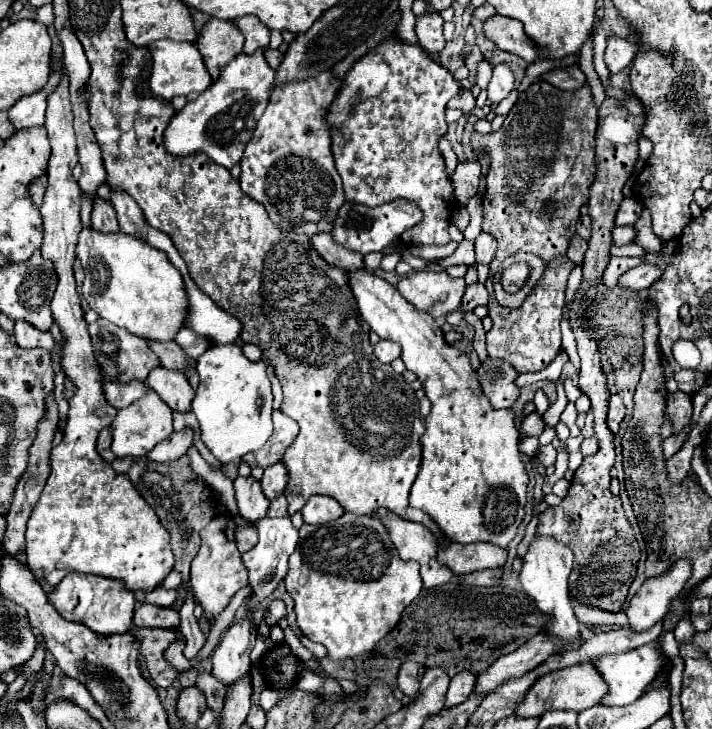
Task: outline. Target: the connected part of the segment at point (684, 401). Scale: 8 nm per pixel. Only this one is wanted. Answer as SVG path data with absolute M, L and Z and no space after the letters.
M676 392L676 394L668 394L668 418L674 422L674 434L678 434L684 424L688 422L688 418L692 416L692 400L688 394L684 392Z

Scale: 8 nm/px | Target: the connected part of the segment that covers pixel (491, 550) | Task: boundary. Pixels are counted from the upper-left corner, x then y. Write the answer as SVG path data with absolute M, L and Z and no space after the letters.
M450 542L438 550L438 562L448 566L454 574L470 574L486 568L502 568L508 550L492 544L458 544Z

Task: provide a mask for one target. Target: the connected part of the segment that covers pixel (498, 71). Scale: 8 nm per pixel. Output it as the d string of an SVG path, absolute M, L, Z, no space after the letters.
M508 64L494 66L494 74L488 84L488 100L492 104L500 104L510 94L512 88L514 88L514 74L508 68Z

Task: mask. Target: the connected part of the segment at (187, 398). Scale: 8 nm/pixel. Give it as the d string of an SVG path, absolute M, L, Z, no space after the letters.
M154 368L146 380L150 388L156 390L156 394L178 412L190 412L190 404L194 398L194 390L184 378L182 372L166 370L166 368Z

